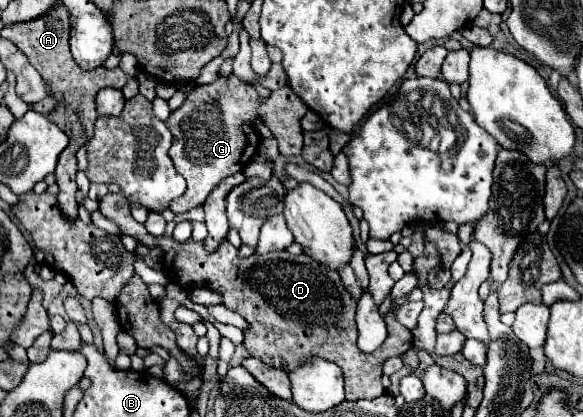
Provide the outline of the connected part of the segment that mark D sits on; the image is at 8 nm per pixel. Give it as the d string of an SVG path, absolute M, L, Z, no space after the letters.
M105 194L99 200L99 212L117 222L127 236L137 236L145 246L159 246L165 252L169 276L183 288L209 286L223 294L223 304L229 310L239 312L251 326L245 332L245 348L251 356L263 360L273 368L281 368L291 372L299 362L311 356L319 356L331 360L341 366L345 382L345 398L361 400L361 398L377 398L385 394L381 384L383 362L391 356L401 356L409 348L413 348L411 330L401 326L393 314L385 318L387 322L387 338L379 350L371 354L363 354L357 348L357 326L355 326L355 310L357 300L349 296L343 288L337 272L329 270L325 264L315 262L307 254L293 256L287 250L269 252L269 254L253 254L249 258L239 258L237 248L231 242L223 242L215 252L207 252L201 242L193 238L185 244L175 242L173 238L155 238L151 236L143 224L139 224L129 212L129 200L119 194Z

